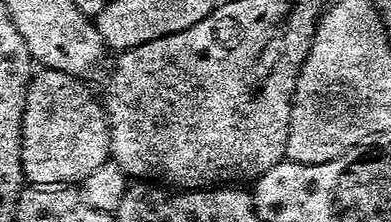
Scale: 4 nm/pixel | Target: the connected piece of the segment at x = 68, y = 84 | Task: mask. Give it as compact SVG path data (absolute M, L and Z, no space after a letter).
M42 67L33 74L22 120L22 166L31 186L70 187L85 182L96 167L107 164L110 119L103 102L99 98L97 101L82 83L59 69Z

